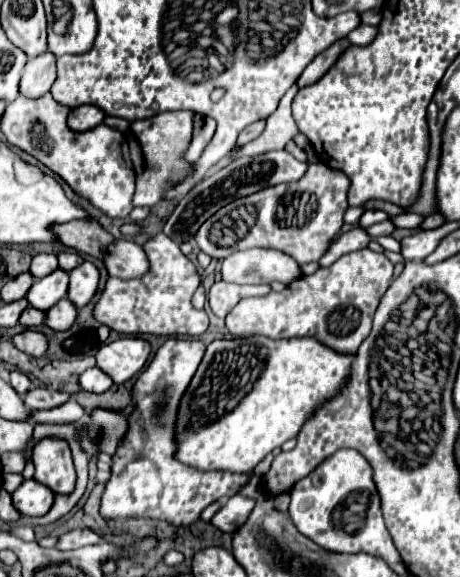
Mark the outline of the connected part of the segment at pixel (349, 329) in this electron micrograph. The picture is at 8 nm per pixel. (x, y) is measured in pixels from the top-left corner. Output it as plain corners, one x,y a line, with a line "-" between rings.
370,248
344,254
332,266
320,268
310,276
300,276
282,292
270,292
260,298
244,298
226,316
226,328
232,336
312,336
338,354
356,354
358,346
370,334
372,316
390,286
392,272
392,262

